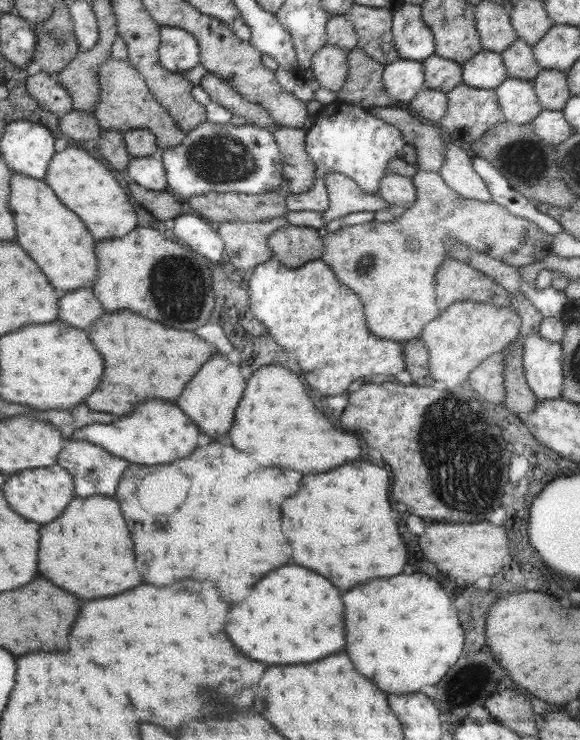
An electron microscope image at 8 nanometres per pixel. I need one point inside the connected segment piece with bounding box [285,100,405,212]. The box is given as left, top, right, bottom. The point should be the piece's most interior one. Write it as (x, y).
(343, 138)

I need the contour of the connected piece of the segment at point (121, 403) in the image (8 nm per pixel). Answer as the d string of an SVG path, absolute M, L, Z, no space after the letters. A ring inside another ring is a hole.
M131 312L104 313L97 322L91 323L87 336L103 356L105 370L101 384L85 398L85 404L91 410L115 416L131 412L131 408L143 400L175 400L183 384L215 353L193 332L163 328Z

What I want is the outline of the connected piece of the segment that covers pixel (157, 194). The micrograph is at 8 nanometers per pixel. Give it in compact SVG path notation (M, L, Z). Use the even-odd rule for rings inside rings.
M127 180L124 183L124 187L135 198L135 202L141 204L157 220L175 218L175 216L181 214L179 202L182 201L168 189L163 191L150 191L134 183L132 180Z

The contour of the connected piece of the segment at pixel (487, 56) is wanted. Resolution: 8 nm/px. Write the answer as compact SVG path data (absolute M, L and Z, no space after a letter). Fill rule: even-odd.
M477 52L461 64L462 83L479 90L494 89L506 79L506 68L499 53Z

